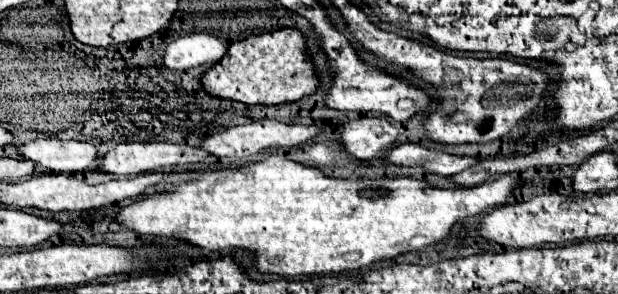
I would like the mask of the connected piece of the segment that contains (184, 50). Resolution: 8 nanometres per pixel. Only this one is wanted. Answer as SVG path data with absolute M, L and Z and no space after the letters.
M188 34L172 40L164 50L164 66L170 70L190 70L214 66L224 54L226 46L210 34Z

